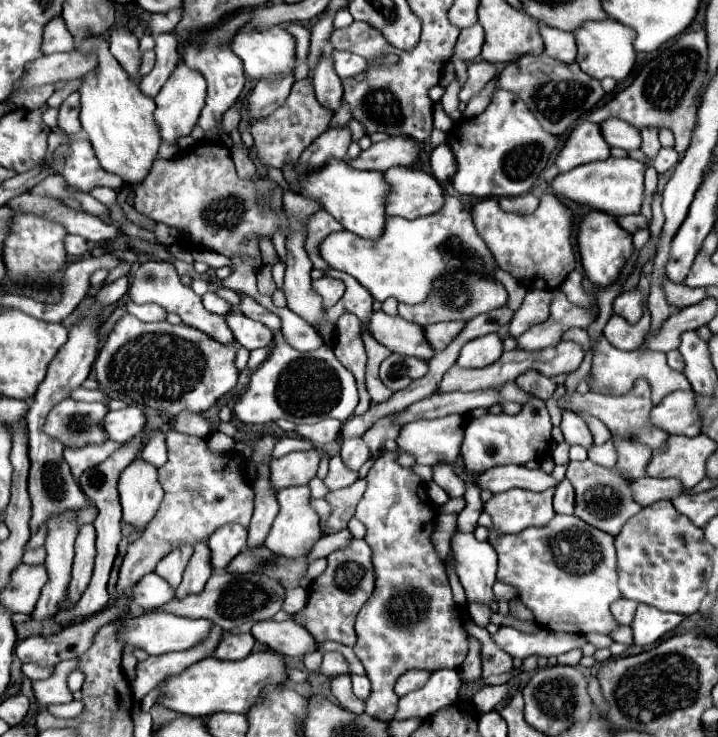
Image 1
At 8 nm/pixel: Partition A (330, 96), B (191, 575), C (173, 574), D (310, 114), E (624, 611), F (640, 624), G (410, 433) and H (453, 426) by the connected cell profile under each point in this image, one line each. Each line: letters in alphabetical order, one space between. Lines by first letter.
A
B
C
D
E
F
G H

